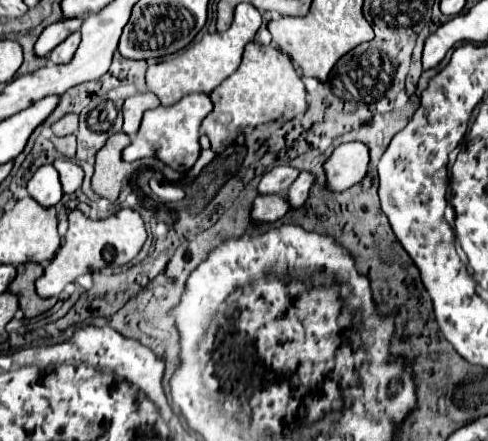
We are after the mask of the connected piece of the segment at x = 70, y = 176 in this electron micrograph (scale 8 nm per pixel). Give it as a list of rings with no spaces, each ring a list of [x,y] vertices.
[[[55,160],[53,166],[57,168],[59,176],[61,176],[61,184],[63,184],[63,192],[71,194],[75,190],[81,188],[83,182],[83,168],[71,160]]]

